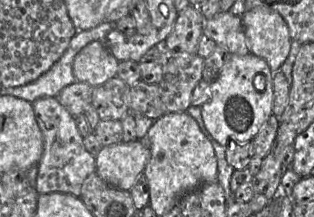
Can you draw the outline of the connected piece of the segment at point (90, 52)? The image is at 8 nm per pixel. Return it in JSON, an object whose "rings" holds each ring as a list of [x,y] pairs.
{"rings":[[[92,41],[74,57],[73,75],[77,82],[95,88],[117,75],[118,63],[104,42]]]}

